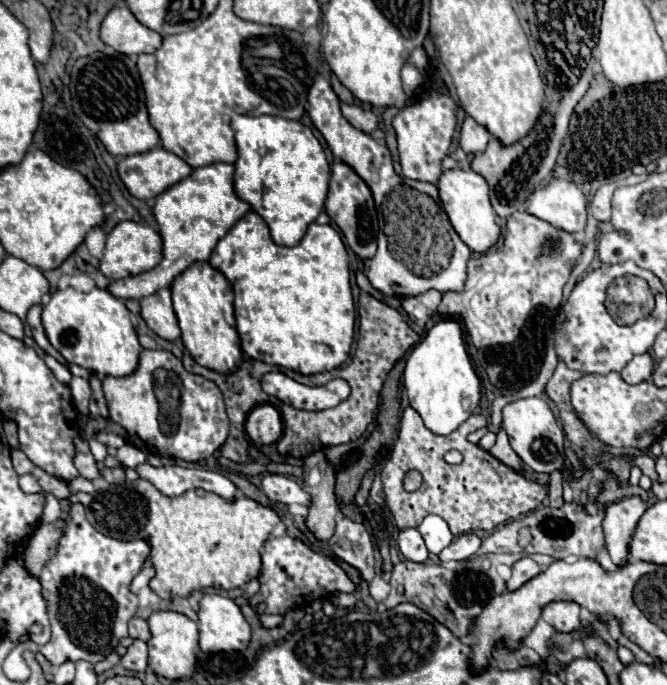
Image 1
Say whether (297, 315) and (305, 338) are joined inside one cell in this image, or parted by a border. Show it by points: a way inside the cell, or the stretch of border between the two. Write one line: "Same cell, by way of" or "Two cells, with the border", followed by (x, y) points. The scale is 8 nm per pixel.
Same cell, by way of (303, 326)

